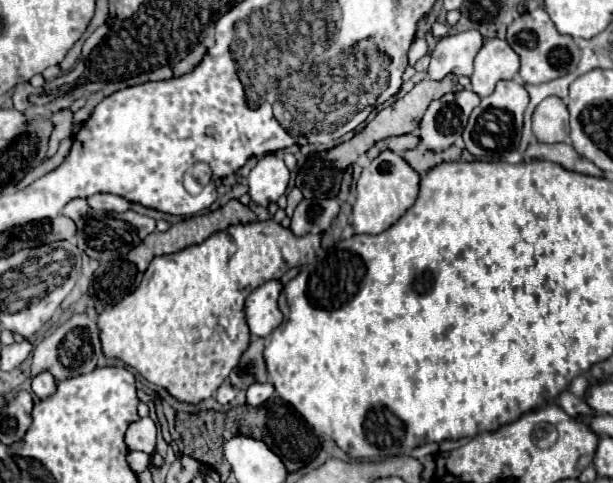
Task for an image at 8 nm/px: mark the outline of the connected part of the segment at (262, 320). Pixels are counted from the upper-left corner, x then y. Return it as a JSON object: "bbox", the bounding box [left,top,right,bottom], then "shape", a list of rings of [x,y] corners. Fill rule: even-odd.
{"bbox":[245,280,283,338],"shape":[[[269,280],[261,288],[257,288],[245,304],[247,324],[253,336],[267,338],[283,320],[279,310],[279,294],[283,290],[281,280]]]}

